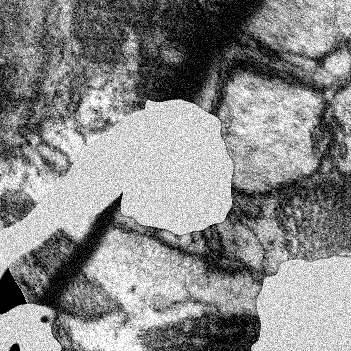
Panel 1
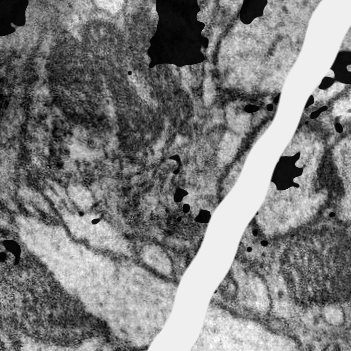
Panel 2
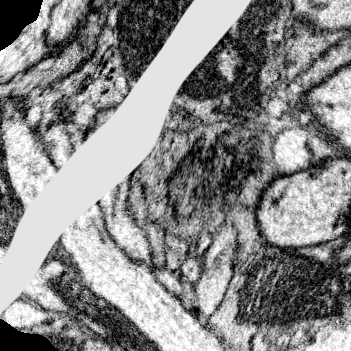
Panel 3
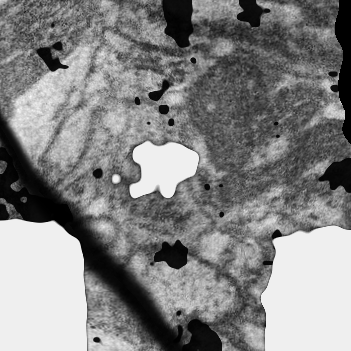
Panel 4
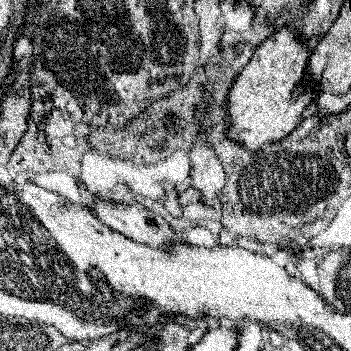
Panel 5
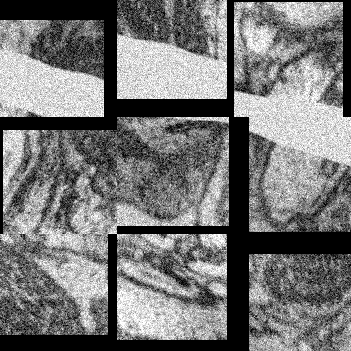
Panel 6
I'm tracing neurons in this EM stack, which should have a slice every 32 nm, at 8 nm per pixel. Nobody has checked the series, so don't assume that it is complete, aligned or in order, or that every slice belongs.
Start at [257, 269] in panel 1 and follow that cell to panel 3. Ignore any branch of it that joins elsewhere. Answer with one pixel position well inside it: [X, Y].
[217, 265]

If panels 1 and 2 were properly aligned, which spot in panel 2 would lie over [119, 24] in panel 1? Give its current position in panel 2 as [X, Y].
[91, 70]

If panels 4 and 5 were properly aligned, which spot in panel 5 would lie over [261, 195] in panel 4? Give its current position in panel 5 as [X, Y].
[174, 22]

